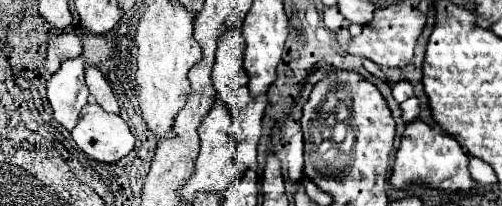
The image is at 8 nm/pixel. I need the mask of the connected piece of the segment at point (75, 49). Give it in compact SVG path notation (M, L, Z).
M62 32L54 36L48 44L48 58L46 58L46 70L54 74L60 64L68 58L76 58L82 54L82 42L76 36L76 32Z

